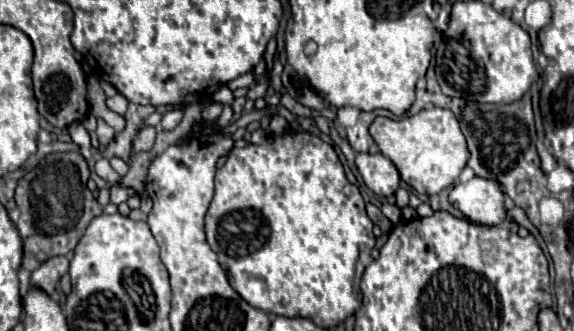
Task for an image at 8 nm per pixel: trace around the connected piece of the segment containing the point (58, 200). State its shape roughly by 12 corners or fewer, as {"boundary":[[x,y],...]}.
{"boundary":[[78,152],[18,180],[22,268],[70,254],[102,214]]}

